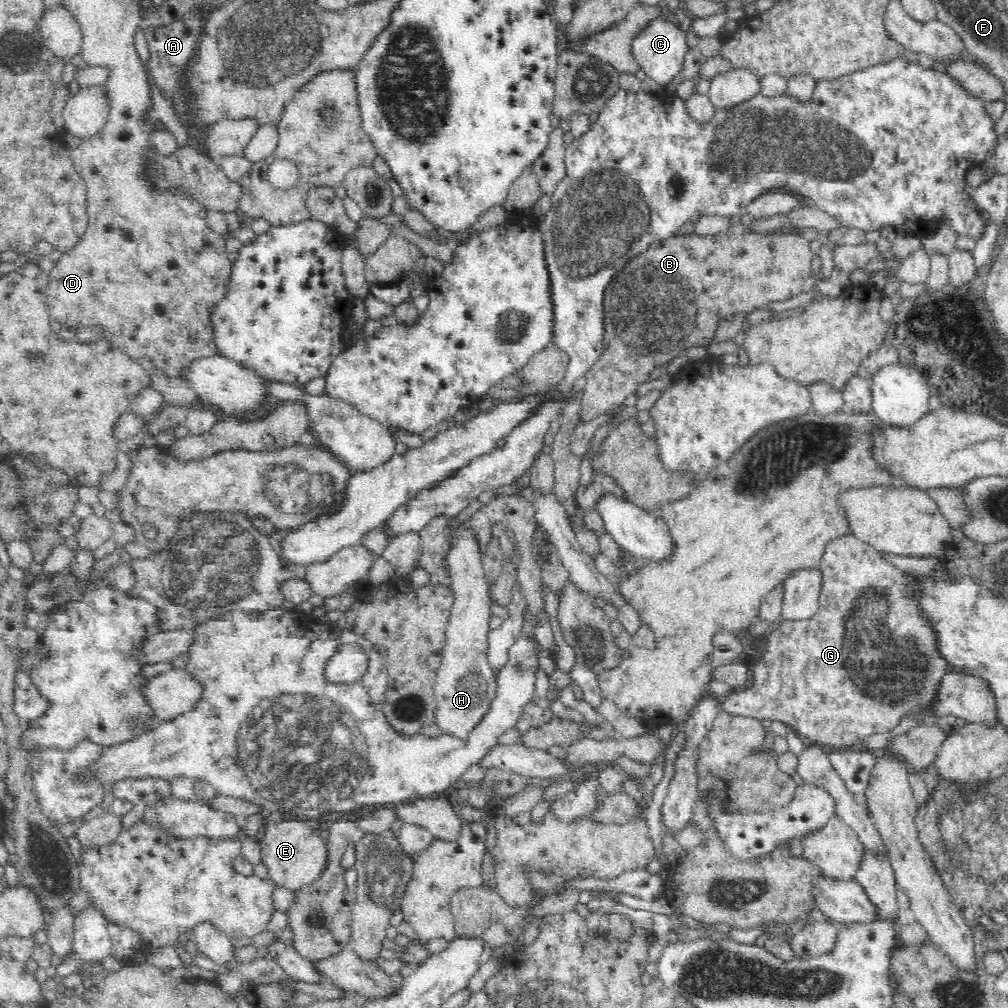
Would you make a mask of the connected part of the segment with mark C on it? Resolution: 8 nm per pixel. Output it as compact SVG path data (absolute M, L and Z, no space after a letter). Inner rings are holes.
M667 15L653 20L638 33L632 43L633 56L636 57L639 68L646 73L646 76L662 86L672 82L672 78L680 74L684 64L684 54L688 52L688 49L686 33Z

